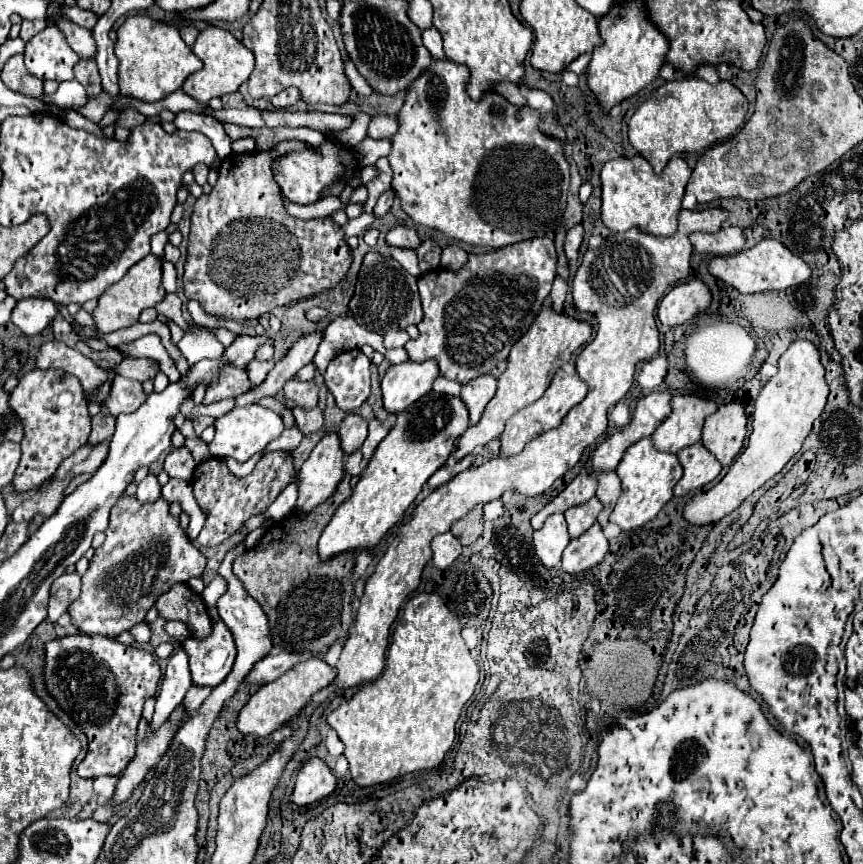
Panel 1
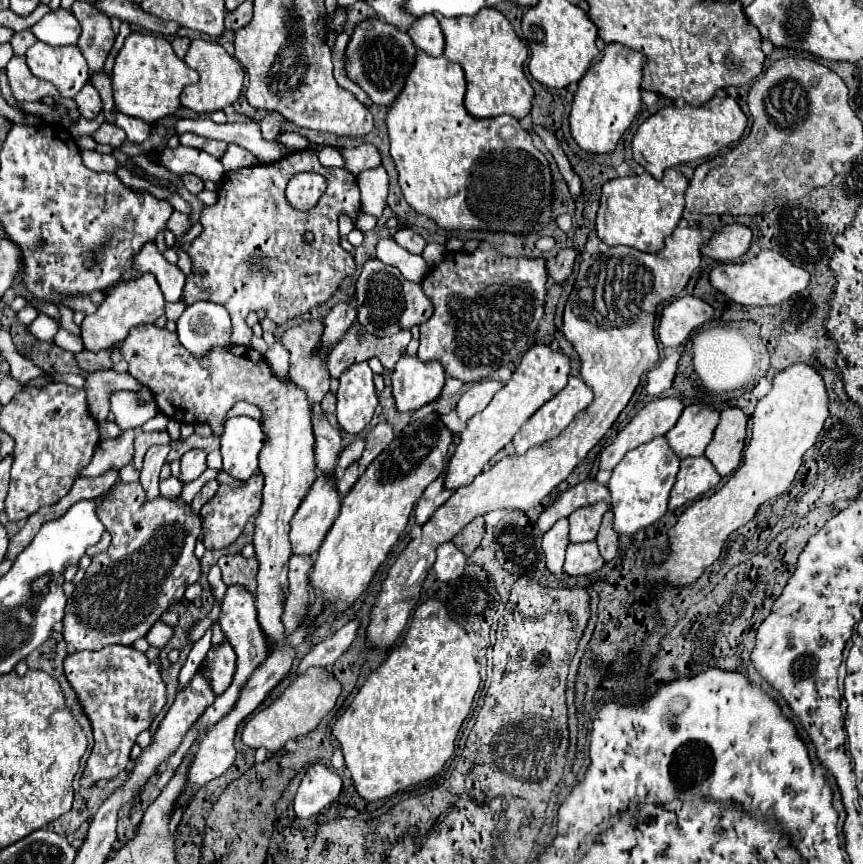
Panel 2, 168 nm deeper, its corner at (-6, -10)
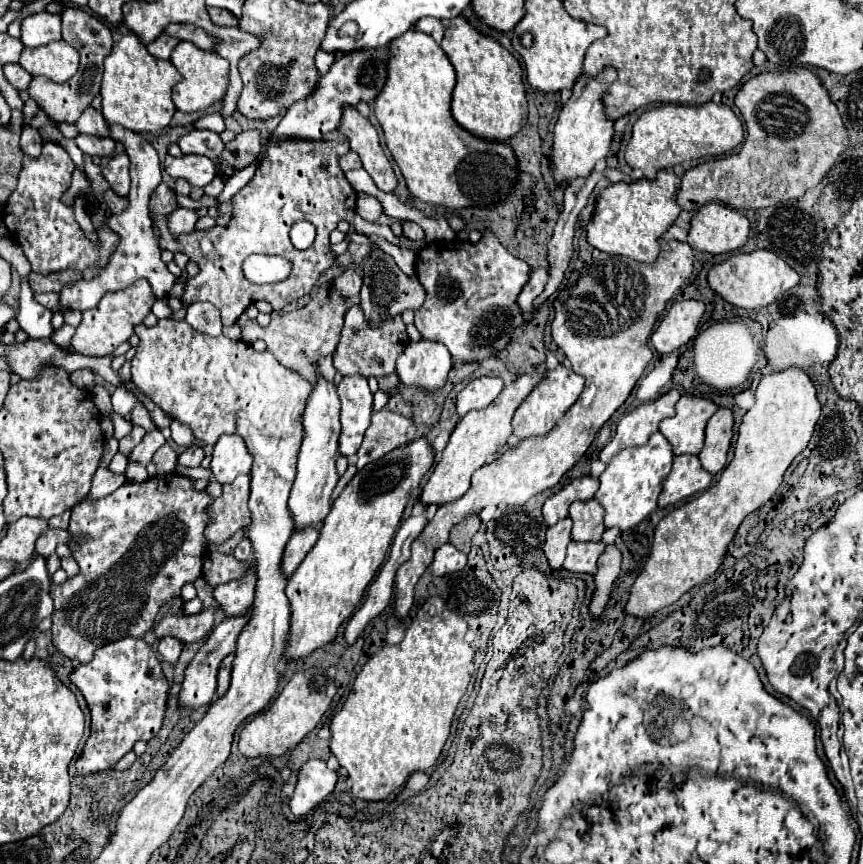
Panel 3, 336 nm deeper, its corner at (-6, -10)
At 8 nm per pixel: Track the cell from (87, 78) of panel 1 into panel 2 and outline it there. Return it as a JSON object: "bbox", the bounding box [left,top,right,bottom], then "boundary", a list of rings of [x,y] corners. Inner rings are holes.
{"bbox":[75,85,101,119],"boundary":[[[85,85],[77,97],[75,97],[75,103],[77,103],[77,109],[81,113],[81,117],[85,119],[95,119],[99,113],[101,113],[101,99],[99,99],[99,93],[93,85]]]}

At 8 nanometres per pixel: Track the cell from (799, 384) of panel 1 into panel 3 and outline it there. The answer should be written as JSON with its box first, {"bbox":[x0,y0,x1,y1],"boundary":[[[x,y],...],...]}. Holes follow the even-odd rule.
{"bbox":[625,367,821,617],"boundary":[[[789,367],[781,373],[765,375],[755,391],[757,401],[755,405],[745,413],[743,423],[739,427],[739,439],[735,443],[735,457],[727,465],[727,469],[721,473],[717,485],[709,487],[705,493],[693,497],[691,501],[683,503],[681,507],[673,509],[657,527],[655,527],[655,539],[653,539],[653,551],[645,563],[643,573],[637,577],[635,585],[631,587],[631,597],[627,601],[625,611],[637,617],[651,617],[655,611],[675,603],[685,591],[695,587],[697,583],[707,581],[719,567],[727,553],[729,543],[733,541],[737,527],[741,521],[757,511],[763,503],[767,503],[777,489],[783,483],[783,475],[793,463],[793,459],[809,445],[809,439],[813,437],[815,423],[821,415],[821,403],[817,399],[817,389],[809,375],[797,367]]]}

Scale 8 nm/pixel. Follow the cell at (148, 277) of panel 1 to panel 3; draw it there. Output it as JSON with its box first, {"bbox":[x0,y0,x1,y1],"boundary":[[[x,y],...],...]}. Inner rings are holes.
{"bbox":[71,279,157,357],"boundary":[[[139,279],[137,283],[133,283],[133,287],[105,295],[93,311],[83,313],[83,319],[73,335],[73,341],[71,341],[73,349],[77,353],[89,355],[89,357],[111,355],[121,343],[125,343],[129,339],[129,335],[133,333],[133,327],[143,323],[143,319],[151,313],[151,307],[155,301],[157,299],[155,299],[153,289],[147,279]]]}

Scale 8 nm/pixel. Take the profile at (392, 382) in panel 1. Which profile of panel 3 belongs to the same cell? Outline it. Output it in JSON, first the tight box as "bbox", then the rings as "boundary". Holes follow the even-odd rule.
{"bbox":[397,341,451,395],"boundary":[[[417,341],[409,343],[397,357],[399,381],[405,387],[417,387],[421,393],[431,395],[447,383],[451,371],[451,355],[441,343]]]}

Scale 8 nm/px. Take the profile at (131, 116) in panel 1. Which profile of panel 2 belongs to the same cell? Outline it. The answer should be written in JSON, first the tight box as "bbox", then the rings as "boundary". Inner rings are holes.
{"bbox":[91,123,125,149],"boundary":[[[103,123],[93,135],[91,135],[97,143],[103,143],[103,145],[111,145],[113,149],[119,147],[123,141],[125,141],[125,131],[119,129],[117,125],[109,125],[109,123]]]}

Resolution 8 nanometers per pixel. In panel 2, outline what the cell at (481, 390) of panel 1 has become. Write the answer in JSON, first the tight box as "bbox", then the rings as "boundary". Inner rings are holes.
{"bbox":[457,379,503,421],"boundary":[[[485,379],[485,381],[477,381],[473,383],[459,399],[457,403],[457,413],[461,417],[461,421],[469,421],[475,413],[483,411],[489,401],[493,399],[493,395],[503,387],[501,381],[493,381],[493,379]]]}

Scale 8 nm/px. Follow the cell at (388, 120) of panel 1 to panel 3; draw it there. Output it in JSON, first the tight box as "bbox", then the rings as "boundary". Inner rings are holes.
{"bbox":[341,151,361,171],"boundary":[[[349,151],[347,155],[341,157],[341,169],[347,171],[347,169],[359,169],[361,167],[361,159],[359,159],[359,153],[355,151]]]}

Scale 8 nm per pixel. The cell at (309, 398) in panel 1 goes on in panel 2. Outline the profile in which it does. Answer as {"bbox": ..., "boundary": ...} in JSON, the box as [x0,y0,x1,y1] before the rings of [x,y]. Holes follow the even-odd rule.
{"bbox":[279,317,329,403],"boundary":[[[305,317],[279,337],[281,345],[289,351],[289,375],[307,393],[311,403],[321,403],[321,399],[329,391],[329,371],[325,371],[325,359],[329,355],[329,349],[325,353],[319,353],[321,335],[323,335],[323,319]]]}

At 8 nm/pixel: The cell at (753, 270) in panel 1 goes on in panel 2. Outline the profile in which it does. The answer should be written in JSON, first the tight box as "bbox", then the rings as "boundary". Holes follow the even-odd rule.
{"bbox":[711,251,809,305],"boundary":[[[761,251],[757,257],[751,257],[743,263],[721,263],[711,271],[711,285],[725,293],[729,299],[741,305],[777,305],[791,295],[803,291],[809,283],[809,273],[801,267],[795,267],[777,251]]]}

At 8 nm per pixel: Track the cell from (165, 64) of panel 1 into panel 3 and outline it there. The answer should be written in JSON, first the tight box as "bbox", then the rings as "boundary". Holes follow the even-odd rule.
{"bbox":[101,33,181,133],"boundary":[[[133,33],[121,37],[113,51],[105,57],[105,73],[101,83],[101,97],[103,97],[103,117],[109,123],[117,123],[137,133],[145,131],[159,131],[161,127],[169,125],[175,103],[171,99],[171,91],[175,83],[181,81],[181,73],[173,67],[171,61],[153,57],[141,39]]]}

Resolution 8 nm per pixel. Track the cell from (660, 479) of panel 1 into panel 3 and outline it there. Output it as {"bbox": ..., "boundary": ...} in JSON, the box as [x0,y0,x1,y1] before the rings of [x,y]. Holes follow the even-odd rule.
{"bbox":[595,433,673,531],"boundary":[[[655,433],[641,447],[631,447],[617,453],[609,461],[607,469],[601,473],[601,487],[595,493],[595,499],[605,507],[605,527],[617,527],[621,531],[627,531],[645,521],[657,509],[657,499],[661,495],[663,481],[667,479],[671,469],[673,447],[661,433]]]}

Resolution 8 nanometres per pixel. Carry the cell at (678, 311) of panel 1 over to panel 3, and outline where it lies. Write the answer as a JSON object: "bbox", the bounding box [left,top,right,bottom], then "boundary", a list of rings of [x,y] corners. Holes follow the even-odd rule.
{"bbox":[651,299,705,353],"boundary":[[[695,299],[675,301],[651,335],[651,343],[659,353],[673,353],[697,335],[699,321],[705,313],[705,303]]]}

